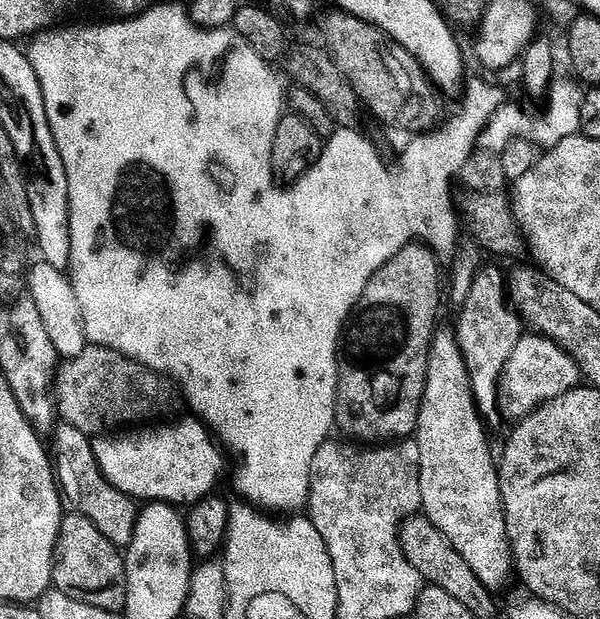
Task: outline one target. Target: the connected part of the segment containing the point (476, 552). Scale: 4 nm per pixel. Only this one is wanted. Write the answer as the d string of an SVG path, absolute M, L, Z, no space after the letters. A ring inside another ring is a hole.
M437 331L414 433L420 451L421 511L490 591L504 585L510 574L512 578L512 551L498 483L499 463L490 452L485 428L478 426L482 421L458 341L451 331Z

